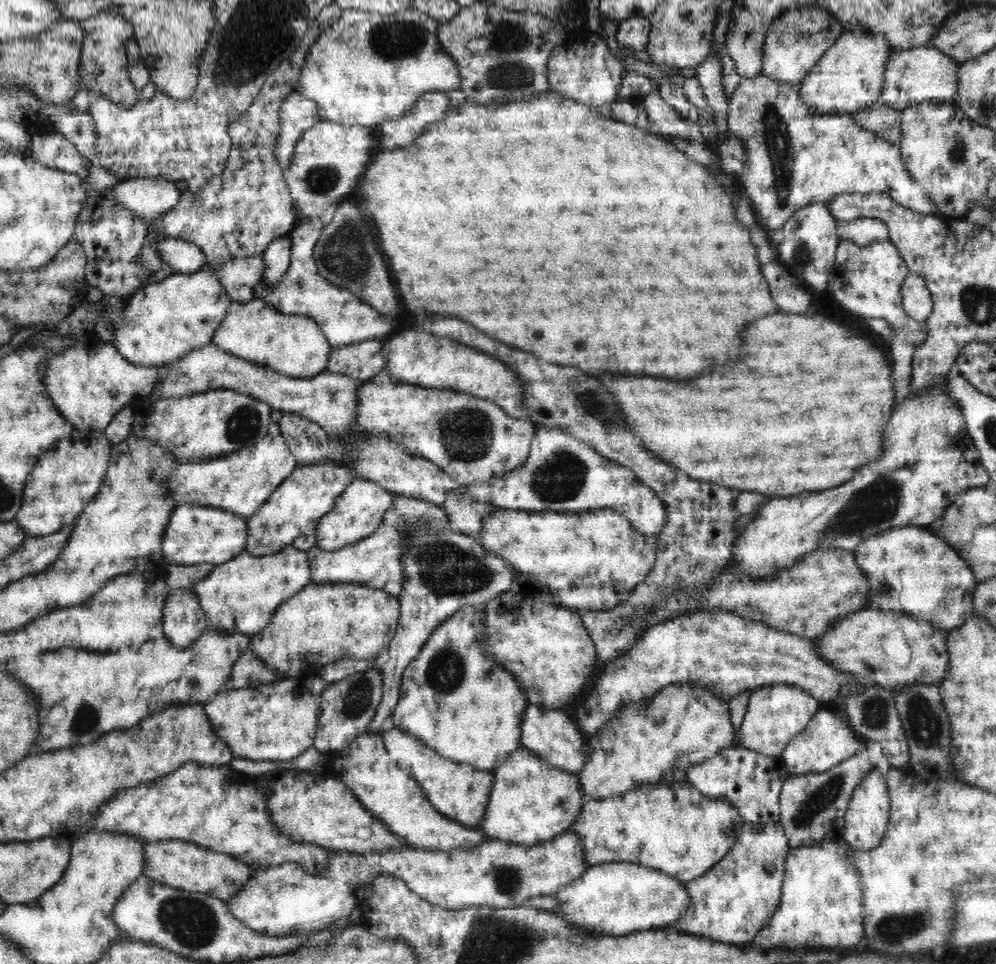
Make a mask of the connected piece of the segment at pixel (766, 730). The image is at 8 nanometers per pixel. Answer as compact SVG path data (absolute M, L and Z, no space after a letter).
M762 685L751 691L748 710L740 726L740 745L764 756L776 757L806 728L823 705L796 685Z

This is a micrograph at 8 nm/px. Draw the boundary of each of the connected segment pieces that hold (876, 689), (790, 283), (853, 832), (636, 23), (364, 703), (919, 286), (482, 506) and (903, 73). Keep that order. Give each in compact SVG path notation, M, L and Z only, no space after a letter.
M878 685L866 686L860 694L852 694L844 698L846 712L850 717L853 731L862 741L875 741L881 744L881 751L888 757L889 763L894 768L900 768L909 761L908 740L895 707L894 691L886 690Z
M768 262L762 264L762 270L770 284L772 298L780 310L792 314L806 314L810 310L814 296L800 283L800 279L790 275L788 267L780 262Z
M874 766L864 778L856 790L853 790L852 800L844 818L842 837L847 842L847 846L860 852L874 850L882 838L889 823L891 808L891 798L889 797L889 788L887 787L887 776L882 776L880 769Z
M626 18L619 22L617 40L625 51L636 56L643 56L647 50L650 31L649 18Z
M374 667L334 682L320 697L320 715L313 746L321 753L328 754L350 746L356 738L367 732L383 697L381 669Z
M909 270L901 284L901 290L905 312L910 318L926 324L927 318L933 311L933 301L924 278Z
M446 493L445 501L443 507L446 509L451 530L475 539L478 539L482 532L484 518L498 510L492 504L477 502L476 499L466 495L460 497L456 493Z
M934 46L894 51L886 64L880 100L900 112L908 105L922 101L946 102L952 105L958 94L958 68L959 62Z

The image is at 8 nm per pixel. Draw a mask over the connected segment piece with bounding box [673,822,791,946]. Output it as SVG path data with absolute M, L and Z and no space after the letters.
M745 823L731 851L706 874L686 883L690 906L674 922L674 929L738 946L752 943L780 904L784 862L790 848L782 823Z

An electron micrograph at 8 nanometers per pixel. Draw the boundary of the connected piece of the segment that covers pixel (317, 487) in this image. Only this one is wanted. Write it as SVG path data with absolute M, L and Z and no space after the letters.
M330 458L313 465L297 466L270 494L270 498L262 504L259 512L247 519L246 551L257 557L271 555L280 552L285 546L292 545L299 537L314 535L318 521L331 512L336 499L354 477L349 467L336 464Z

